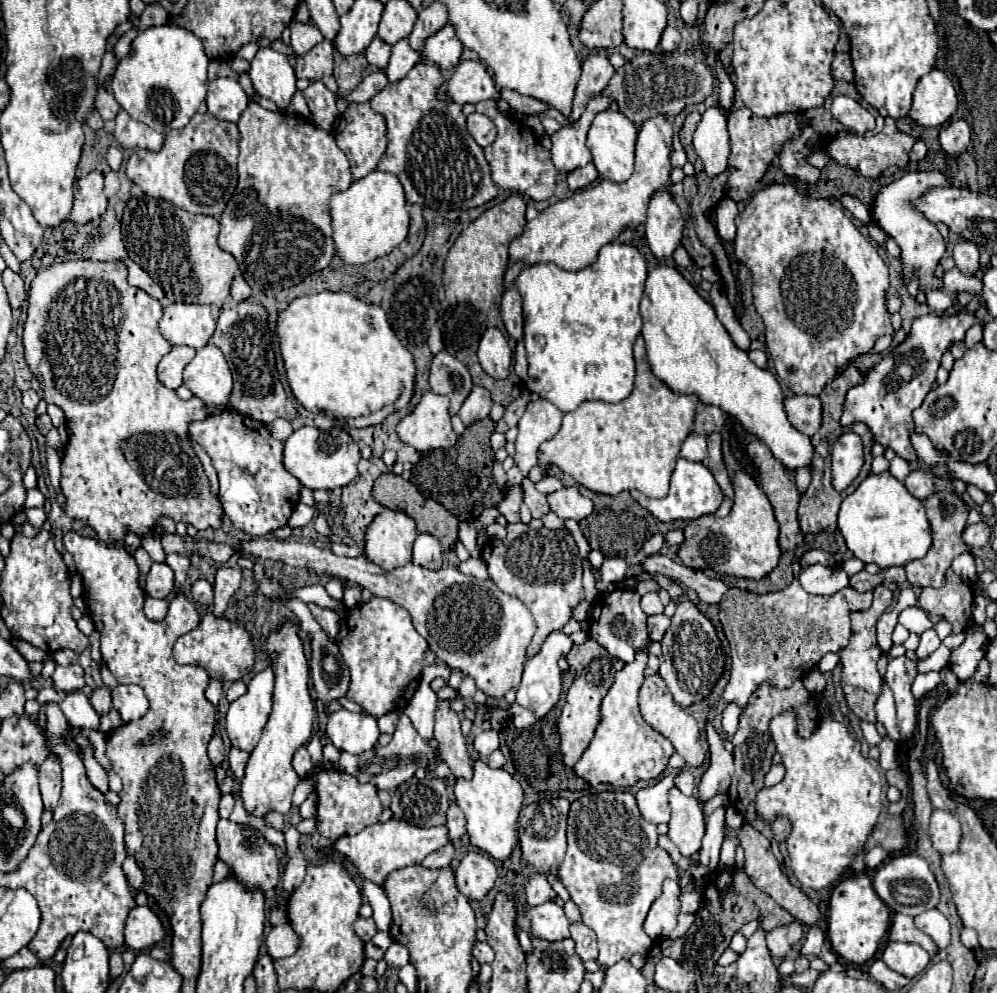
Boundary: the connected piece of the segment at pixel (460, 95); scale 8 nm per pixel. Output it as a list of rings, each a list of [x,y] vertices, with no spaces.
[[[462,60],[448,84],[448,96],[458,104],[478,104],[482,100],[496,100],[498,86],[488,74],[486,66],[478,60]]]

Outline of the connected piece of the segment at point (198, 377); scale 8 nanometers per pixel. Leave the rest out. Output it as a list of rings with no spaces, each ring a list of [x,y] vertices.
[[[206,344],[196,352],[184,368],[184,386],[204,404],[224,406],[232,390],[232,374],[224,354],[214,344]]]

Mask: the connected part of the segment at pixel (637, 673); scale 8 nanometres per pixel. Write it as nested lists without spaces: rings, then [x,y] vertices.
[[[640,650],[632,664],[626,664],[624,670],[616,672],[614,684],[602,698],[600,722],[596,726],[594,738],[584,750],[582,758],[574,764],[576,776],[584,778],[592,786],[600,782],[612,786],[632,786],[638,780],[654,780],[664,772],[668,758],[674,754],[672,742],[650,728],[638,710],[638,690],[642,686],[646,660],[648,652]]]

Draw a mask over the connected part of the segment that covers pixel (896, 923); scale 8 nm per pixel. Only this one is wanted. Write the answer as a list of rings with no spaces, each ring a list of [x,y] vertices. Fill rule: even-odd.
[[[894,914],[892,916],[892,924],[888,930],[888,938],[890,940],[900,940],[900,942],[916,942],[920,944],[930,956],[934,956],[938,952],[938,948],[934,946],[934,942],[930,942],[930,938],[926,938],[926,934],[922,934],[910,916],[906,914]]]

